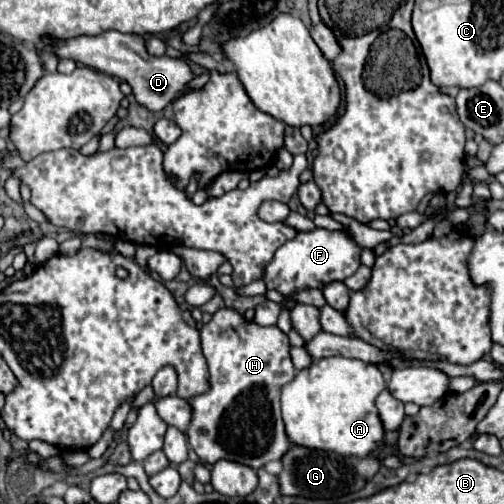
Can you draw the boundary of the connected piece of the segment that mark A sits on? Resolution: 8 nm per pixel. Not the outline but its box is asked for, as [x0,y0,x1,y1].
[281,357,385,457]

